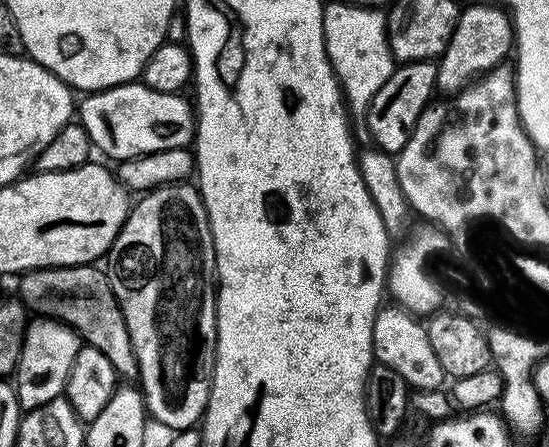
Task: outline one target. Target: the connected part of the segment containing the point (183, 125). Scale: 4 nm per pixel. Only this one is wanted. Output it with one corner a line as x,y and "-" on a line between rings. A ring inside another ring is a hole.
140,81
121,83
106,91
86,94
79,103
79,121
87,129
94,148
110,155
113,161
159,153
159,149
189,147
195,139
195,107
183,96
159,93

